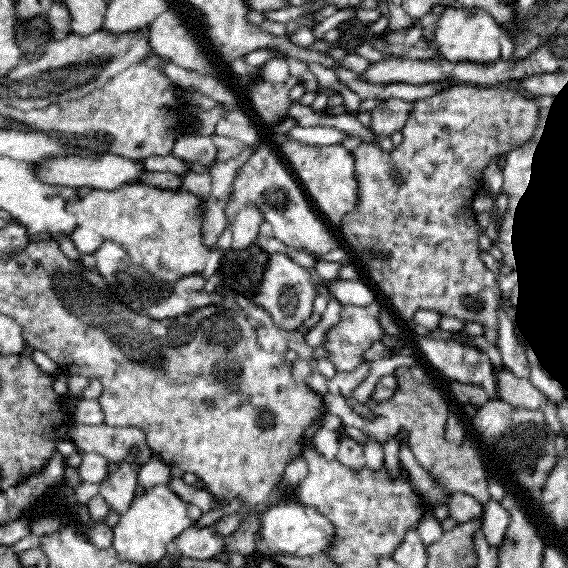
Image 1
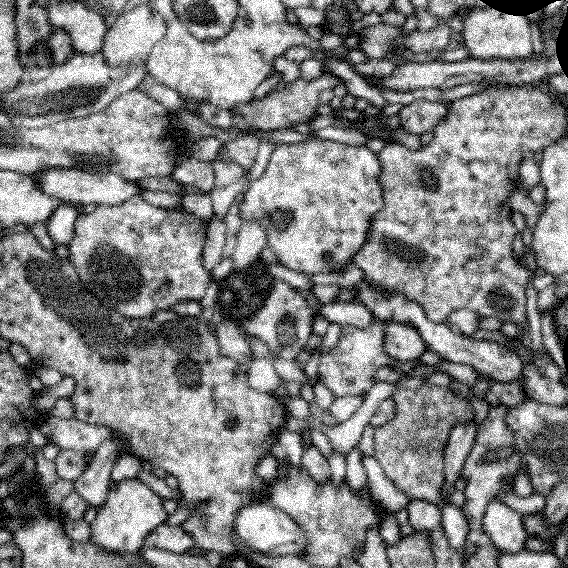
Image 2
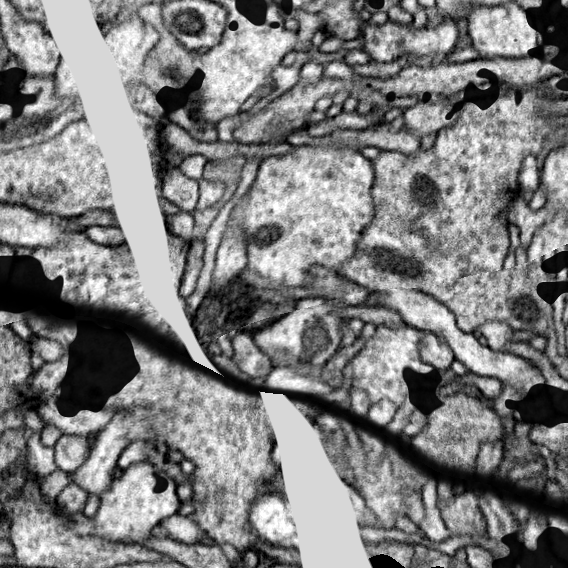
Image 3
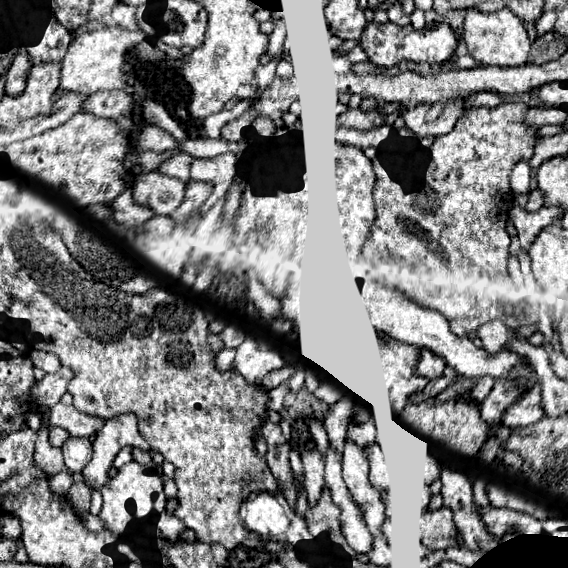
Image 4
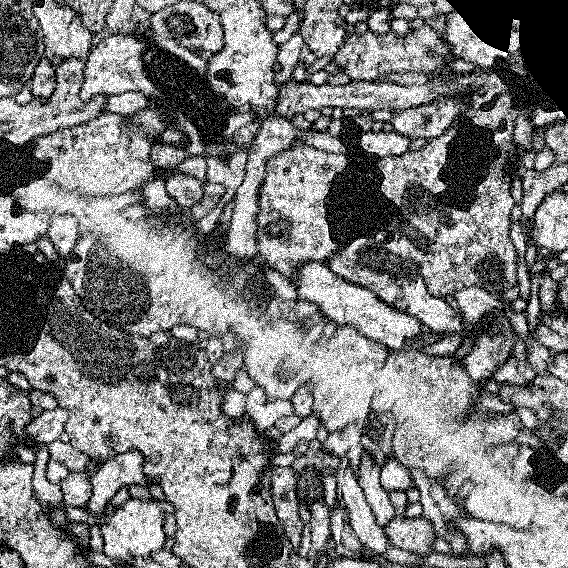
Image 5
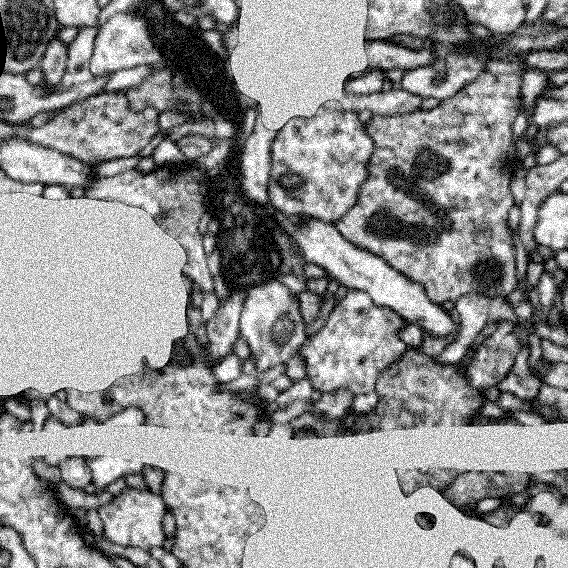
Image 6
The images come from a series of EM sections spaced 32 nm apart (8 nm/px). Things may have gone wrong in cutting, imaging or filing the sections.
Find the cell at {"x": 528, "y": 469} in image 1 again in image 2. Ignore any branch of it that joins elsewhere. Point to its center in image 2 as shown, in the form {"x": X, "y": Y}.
{"x": 558, "y": 446}

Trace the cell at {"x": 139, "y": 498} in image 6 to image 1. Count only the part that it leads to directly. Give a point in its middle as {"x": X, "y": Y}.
{"x": 155, "y": 519}

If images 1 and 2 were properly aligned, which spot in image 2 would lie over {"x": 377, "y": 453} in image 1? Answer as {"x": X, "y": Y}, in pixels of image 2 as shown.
{"x": 340, "y": 457}

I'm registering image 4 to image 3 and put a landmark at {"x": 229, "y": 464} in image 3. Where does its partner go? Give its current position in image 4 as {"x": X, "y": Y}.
{"x": 209, "y": 464}

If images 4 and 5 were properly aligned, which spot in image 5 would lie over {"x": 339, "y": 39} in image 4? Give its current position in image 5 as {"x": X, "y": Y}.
{"x": 318, "y": 54}

